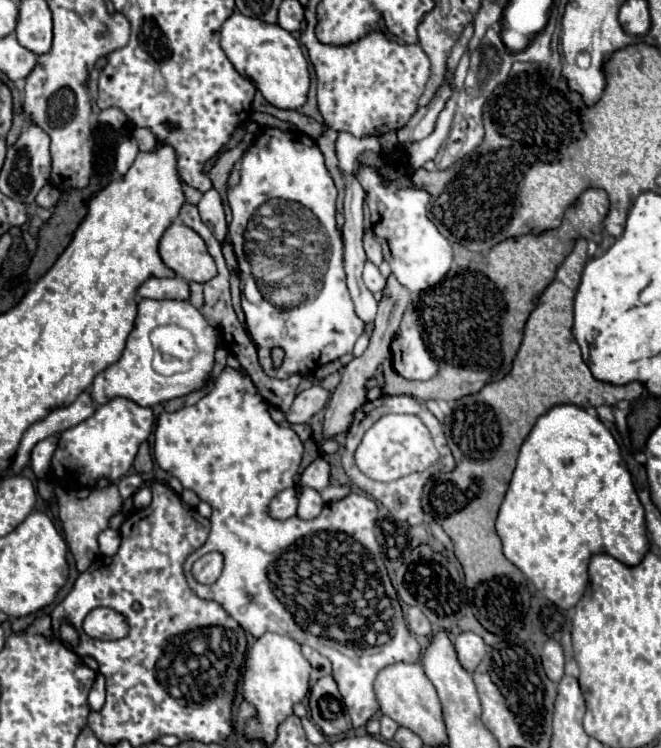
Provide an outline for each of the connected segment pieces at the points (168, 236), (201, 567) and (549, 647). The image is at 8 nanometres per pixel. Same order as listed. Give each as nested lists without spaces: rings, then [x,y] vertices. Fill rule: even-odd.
[[[174,221],[162,235],[160,257],[178,277],[190,283],[206,283],[218,275],[206,243],[182,221]]]
[[[218,551],[206,553],[202,559],[198,559],[194,563],[194,567],[192,567],[192,573],[194,573],[196,581],[198,583],[214,583],[220,577],[220,573],[222,573],[222,567],[224,567],[222,559],[224,557]]]
[[[546,641],[542,647],[542,667],[550,681],[558,683],[564,675],[564,655],[558,641]]]

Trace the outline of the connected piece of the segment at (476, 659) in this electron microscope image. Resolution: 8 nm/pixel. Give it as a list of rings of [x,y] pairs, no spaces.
[[[460,633],[454,641],[454,649],[460,665],[466,671],[474,671],[486,653],[486,643],[476,633]]]

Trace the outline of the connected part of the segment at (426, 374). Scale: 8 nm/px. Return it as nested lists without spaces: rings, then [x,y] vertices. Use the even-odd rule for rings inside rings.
[[[407,310],[390,345],[392,353],[400,355],[400,361],[394,361],[394,369],[408,381],[426,381],[438,373],[438,363],[424,345],[418,318],[416,310]]]

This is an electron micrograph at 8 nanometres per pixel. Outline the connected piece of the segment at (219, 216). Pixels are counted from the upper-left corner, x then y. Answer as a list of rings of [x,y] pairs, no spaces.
[[[210,189],[202,195],[200,203],[198,203],[198,211],[202,221],[208,225],[208,229],[212,231],[212,235],[218,241],[224,241],[228,235],[228,225],[224,219],[224,207],[222,207],[222,199],[218,195],[216,189]]]

